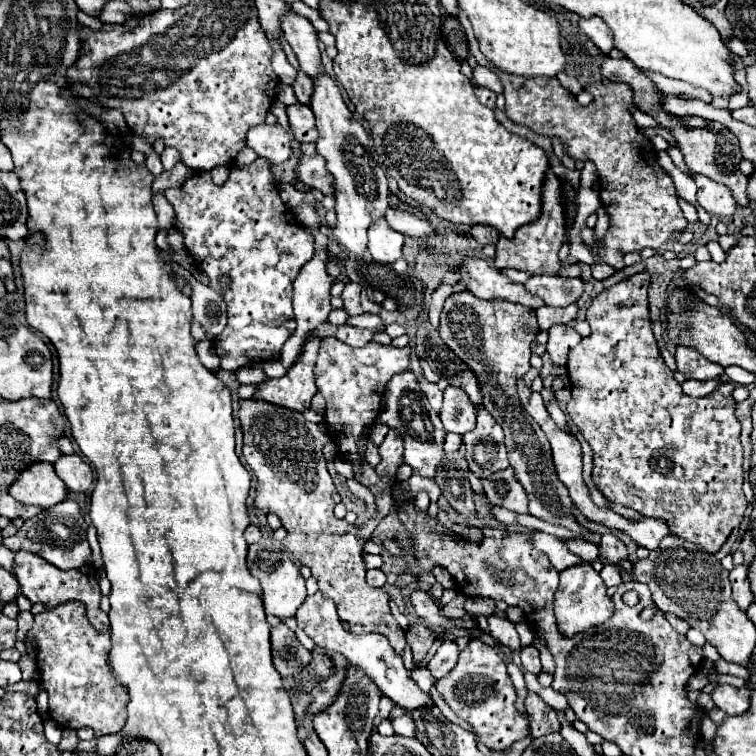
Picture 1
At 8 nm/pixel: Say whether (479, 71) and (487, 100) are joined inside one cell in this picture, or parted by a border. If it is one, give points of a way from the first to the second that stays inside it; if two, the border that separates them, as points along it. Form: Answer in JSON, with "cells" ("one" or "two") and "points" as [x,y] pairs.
{"cells":"two","points":[[472,81],[476,81],[480,86],[483,86],[484,88],[493,90],[497,95]]}

